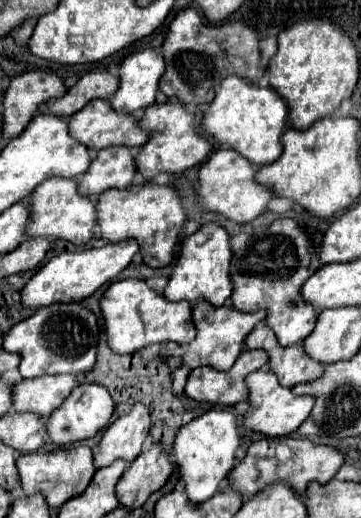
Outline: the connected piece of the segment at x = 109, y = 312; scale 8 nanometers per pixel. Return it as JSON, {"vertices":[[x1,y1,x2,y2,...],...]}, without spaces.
{"vertices":[[123,279,107,287,101,297,101,315,107,333,107,343,113,353,135,353,151,343,173,341,177,345,189,345,195,339,195,327,191,321,191,305,187,301,171,303,163,295,155,293,141,279]]}

